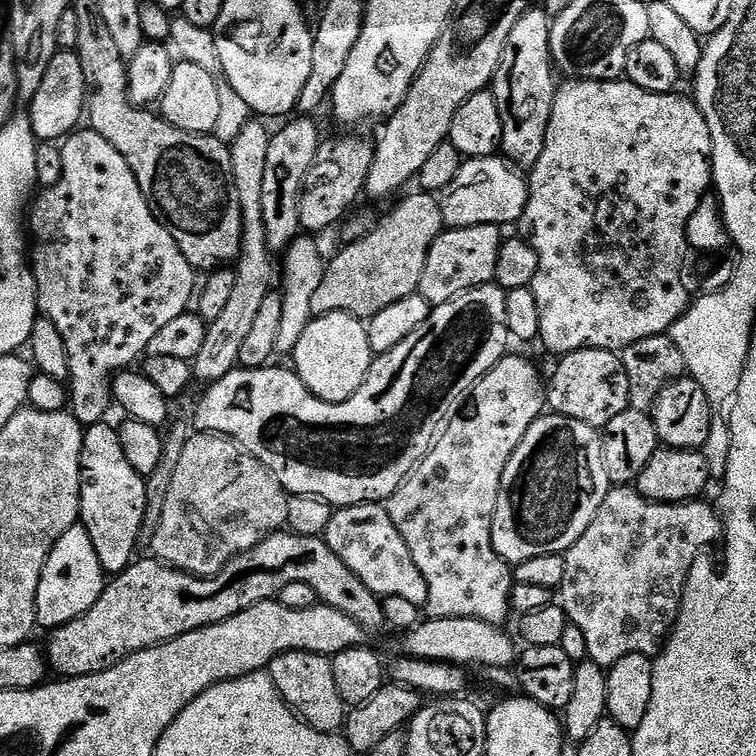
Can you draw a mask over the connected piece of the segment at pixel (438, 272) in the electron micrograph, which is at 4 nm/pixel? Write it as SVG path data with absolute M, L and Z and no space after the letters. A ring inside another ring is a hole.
M499 224L449 228L441 232L434 246L430 246L430 254L426 254L418 294L426 298L433 308L437 308L478 286L493 283L502 243L500 232L502 228Z

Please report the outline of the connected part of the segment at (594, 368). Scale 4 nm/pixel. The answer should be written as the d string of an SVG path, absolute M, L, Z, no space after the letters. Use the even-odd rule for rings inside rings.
M583 348L559 357L552 377L546 380L546 404L557 416L586 422L603 430L618 414L629 409L630 383L621 357L610 350Z

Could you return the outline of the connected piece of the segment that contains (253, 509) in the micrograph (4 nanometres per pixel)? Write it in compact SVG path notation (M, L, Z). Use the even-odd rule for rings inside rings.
M196 432L188 437L175 467L151 555L191 576L217 576L238 554L287 525L288 498L278 478L236 441L215 432Z

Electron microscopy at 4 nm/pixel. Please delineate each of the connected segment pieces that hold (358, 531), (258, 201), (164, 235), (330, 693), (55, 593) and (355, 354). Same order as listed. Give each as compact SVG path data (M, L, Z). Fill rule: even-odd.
M383 503L359 504L353 508L337 508L330 518L326 533L330 550L354 572L378 597L406 598L409 602L424 606L427 602L426 578L414 566L410 550L398 534L398 526L390 522L390 514Z
M250 120L242 128L238 138L231 141L231 173L234 174L235 189L238 193L239 210L242 212L242 238L239 254L234 262L234 287L226 302L225 309L205 329L202 349L192 361L193 379L202 386L220 381L226 374L235 371L239 365L244 339L251 331L259 309L272 288L272 251L266 242L265 222L262 215L263 175L266 174L267 151L271 131L266 130L260 120Z
M77 130L63 141L60 153L62 154L62 178L58 178L58 186L43 189L39 193L41 196L35 197L30 208L30 263L36 279L36 307L39 315L43 319L54 322L58 334L62 334L62 342L66 342L66 358L70 358L68 374L71 414L79 424L87 426L101 423L107 417L104 415L107 414L108 407L113 407L112 377L117 372L131 369L135 365L132 363L136 359L139 361L147 353L150 341L166 325L174 322L174 318L183 316L189 311L188 303L191 300L193 303L194 293L198 288L198 280L196 284L198 273L190 266L190 262L186 262L182 250L178 250L178 242L174 242L174 238L170 238L170 230L166 230L166 226L162 226L158 222L158 218L154 218L148 205L148 199L144 197L138 186L138 178L134 178L130 166L126 166L126 158L122 158L122 154L118 154L118 150L114 150L114 146L110 146L110 142L106 142L106 138L102 138L102 134L91 130Z
M287 652L274 658L266 669L278 694L288 707L314 730L339 733L346 719L346 705L334 683L334 666L327 656L309 652Z
M82 526L66 530L66 534L58 538L54 550L50 550L46 566L42 570L42 578L38 582L37 625L45 630L60 628L66 622L86 614L86 610L90 610L90 606L98 602L105 587L106 573L98 562L98 554L94 554L94 542L90 542L90 534L86 534Z
M349 312L313 318L298 338L294 359L296 375L318 399L331 404L346 402L362 386L374 359L365 321Z

